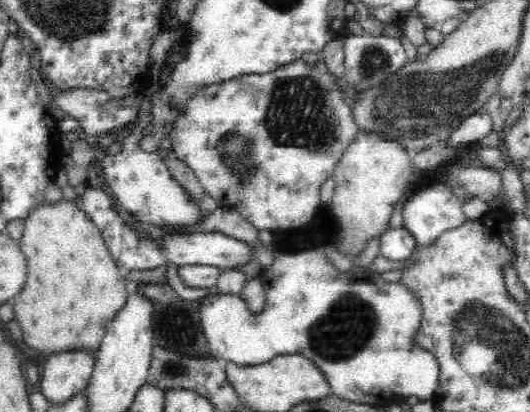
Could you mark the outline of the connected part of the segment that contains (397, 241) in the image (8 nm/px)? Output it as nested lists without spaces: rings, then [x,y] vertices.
[[[405,227],[391,228],[379,238],[379,254],[391,262],[403,262],[411,259],[416,248],[416,240]]]

